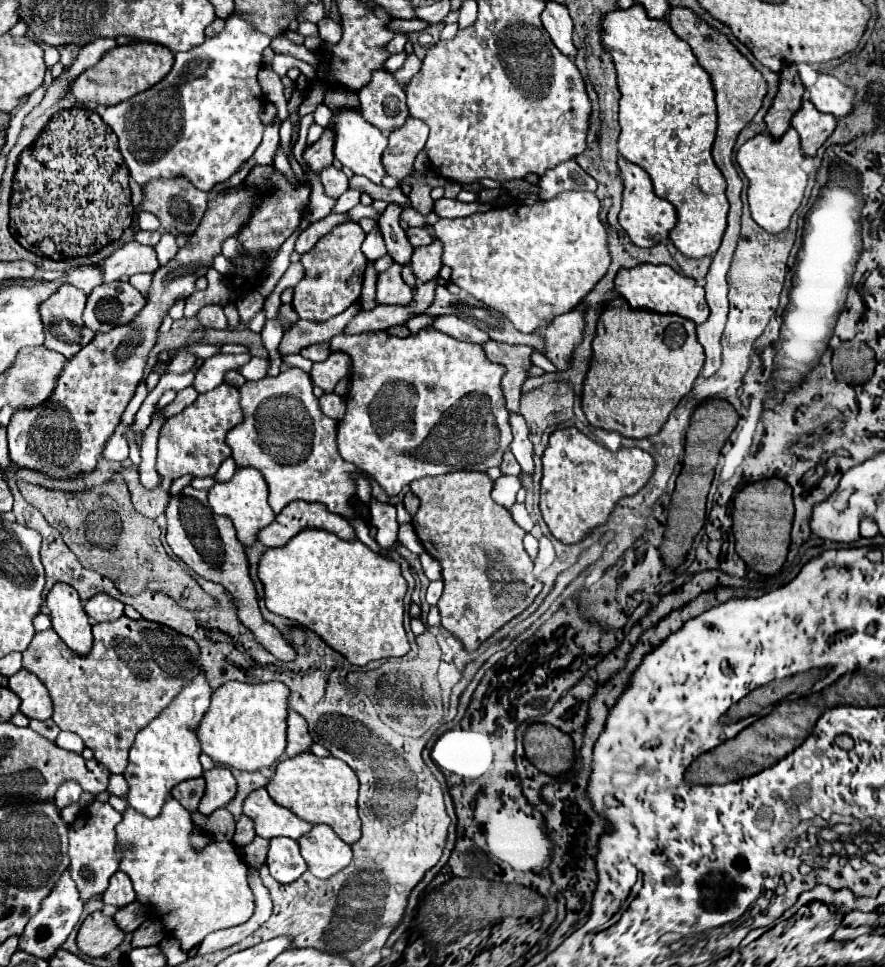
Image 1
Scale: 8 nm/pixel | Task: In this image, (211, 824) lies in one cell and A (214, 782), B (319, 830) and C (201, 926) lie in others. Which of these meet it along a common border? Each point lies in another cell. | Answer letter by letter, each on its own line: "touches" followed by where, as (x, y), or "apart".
A: touches (211, 814)
B: apart
C: touches (222, 840)

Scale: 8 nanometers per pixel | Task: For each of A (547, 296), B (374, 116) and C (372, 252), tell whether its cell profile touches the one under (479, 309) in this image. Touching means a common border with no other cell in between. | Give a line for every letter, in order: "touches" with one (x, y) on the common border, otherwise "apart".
A: touches (498, 312)
B: apart
C: apart

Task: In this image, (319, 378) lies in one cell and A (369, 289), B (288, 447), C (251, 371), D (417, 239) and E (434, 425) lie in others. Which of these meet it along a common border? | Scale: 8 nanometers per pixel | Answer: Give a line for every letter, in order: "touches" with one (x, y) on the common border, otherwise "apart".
A: apart
B: touches (311, 379)
C: apart
D: apart
E: touches (348, 358)

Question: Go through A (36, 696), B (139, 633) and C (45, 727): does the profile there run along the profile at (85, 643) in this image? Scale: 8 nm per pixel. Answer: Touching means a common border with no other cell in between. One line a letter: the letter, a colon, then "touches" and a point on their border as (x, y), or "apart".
A: apart
B: touches (69, 647)
C: apart

